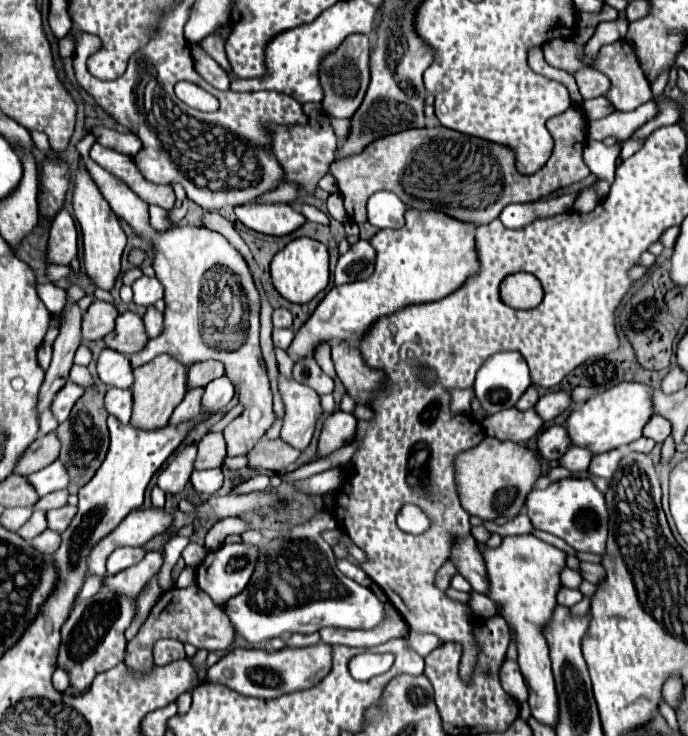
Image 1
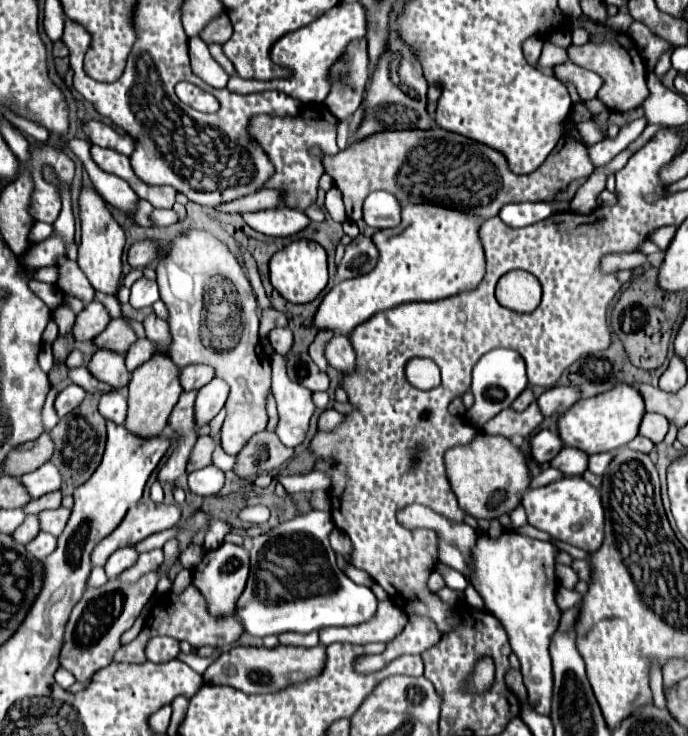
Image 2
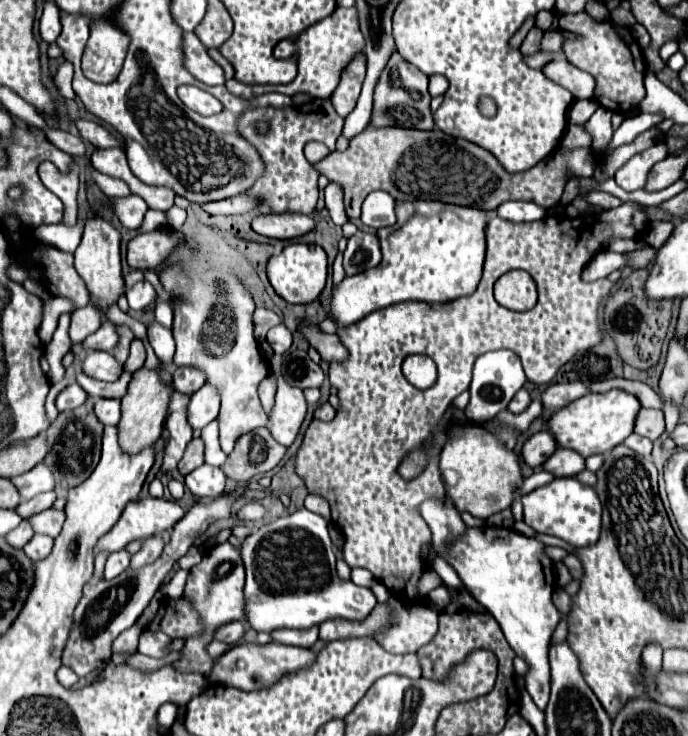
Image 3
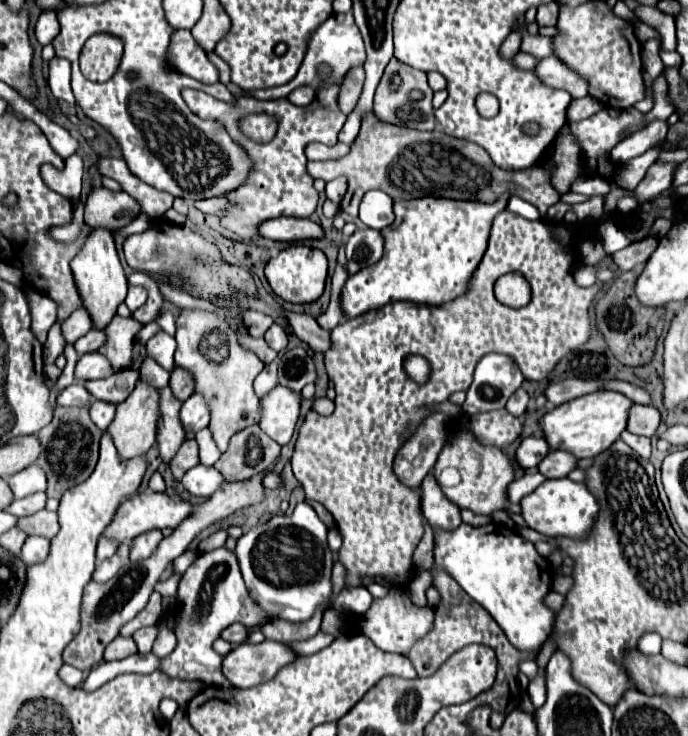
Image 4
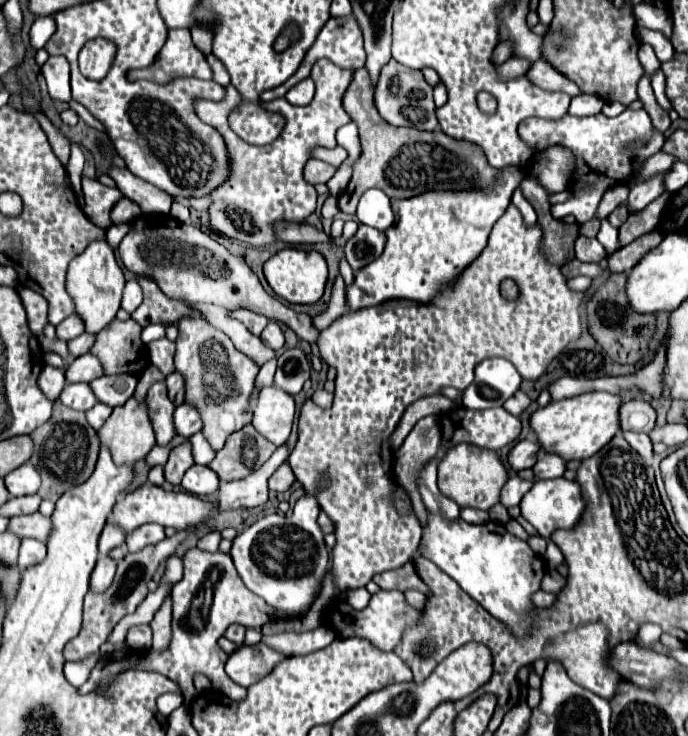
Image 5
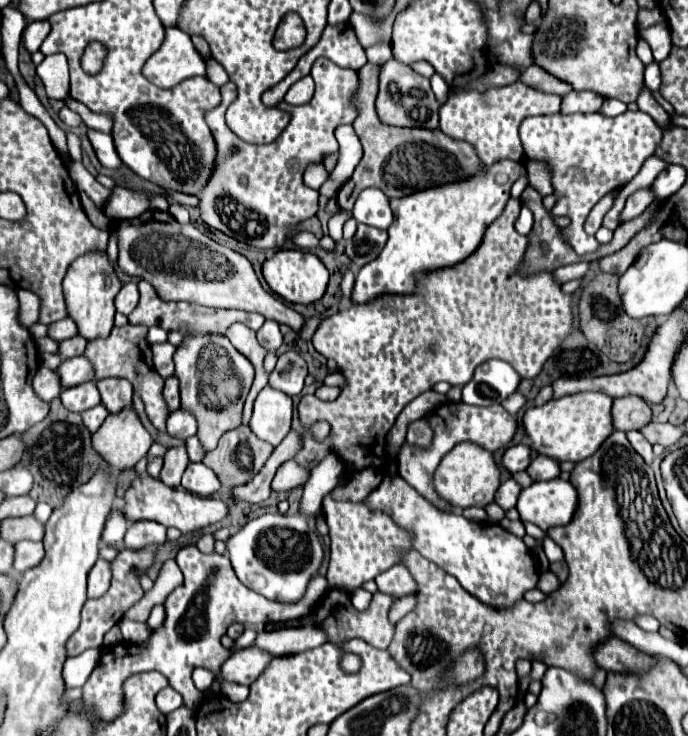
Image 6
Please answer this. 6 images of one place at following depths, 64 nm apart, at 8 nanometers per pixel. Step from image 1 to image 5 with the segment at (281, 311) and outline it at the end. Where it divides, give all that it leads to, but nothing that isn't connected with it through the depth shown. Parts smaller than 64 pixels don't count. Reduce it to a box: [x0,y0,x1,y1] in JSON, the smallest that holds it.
[232,310,270,336]

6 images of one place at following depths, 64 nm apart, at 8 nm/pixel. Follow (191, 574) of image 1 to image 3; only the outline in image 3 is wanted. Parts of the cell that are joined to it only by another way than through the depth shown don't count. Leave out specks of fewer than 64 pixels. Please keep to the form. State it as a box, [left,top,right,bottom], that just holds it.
[162,570,188,596]

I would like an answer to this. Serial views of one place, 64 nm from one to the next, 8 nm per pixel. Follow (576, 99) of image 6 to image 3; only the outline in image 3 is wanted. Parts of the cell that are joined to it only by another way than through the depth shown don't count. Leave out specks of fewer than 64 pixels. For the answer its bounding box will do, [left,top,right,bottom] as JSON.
[568,100,600,124]

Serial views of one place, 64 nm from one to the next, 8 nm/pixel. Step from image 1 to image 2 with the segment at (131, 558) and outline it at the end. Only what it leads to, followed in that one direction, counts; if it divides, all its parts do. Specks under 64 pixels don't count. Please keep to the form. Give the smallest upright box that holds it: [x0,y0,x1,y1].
[106,546,138,578]

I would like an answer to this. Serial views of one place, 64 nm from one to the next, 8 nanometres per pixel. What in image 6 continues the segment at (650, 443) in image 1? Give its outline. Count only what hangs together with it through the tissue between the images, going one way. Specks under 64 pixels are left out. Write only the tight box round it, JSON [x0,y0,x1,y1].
[626,430,654,464]

